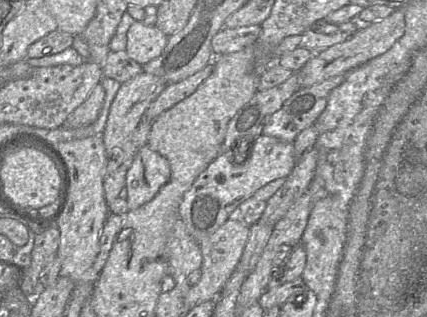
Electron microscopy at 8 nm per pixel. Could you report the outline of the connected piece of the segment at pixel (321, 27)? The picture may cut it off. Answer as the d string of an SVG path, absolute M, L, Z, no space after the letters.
M358 17L344 23L318 20L303 33L302 45L313 52L318 52L340 43L358 30L357 20Z

